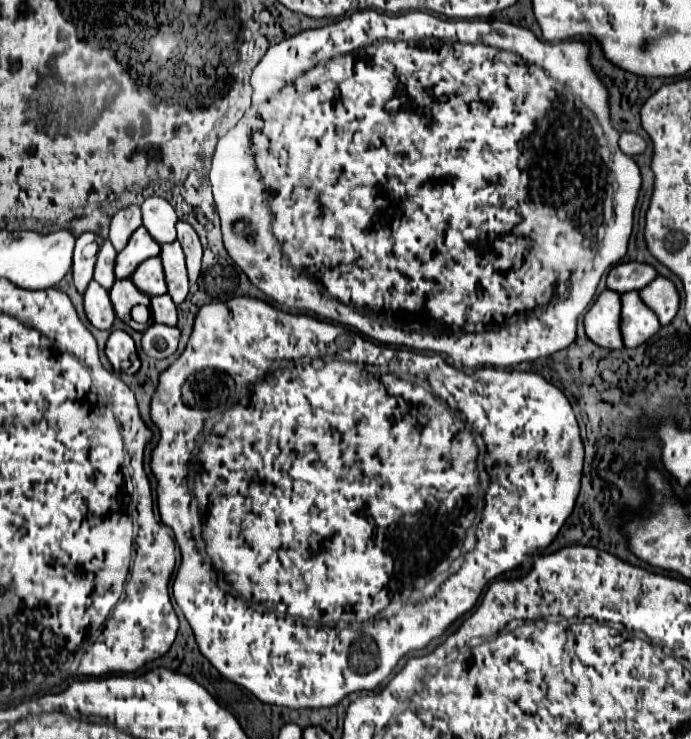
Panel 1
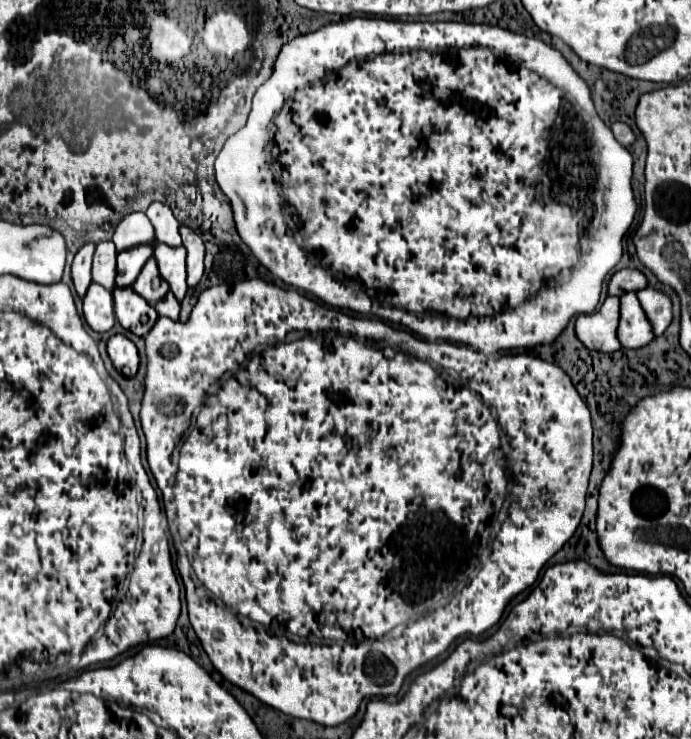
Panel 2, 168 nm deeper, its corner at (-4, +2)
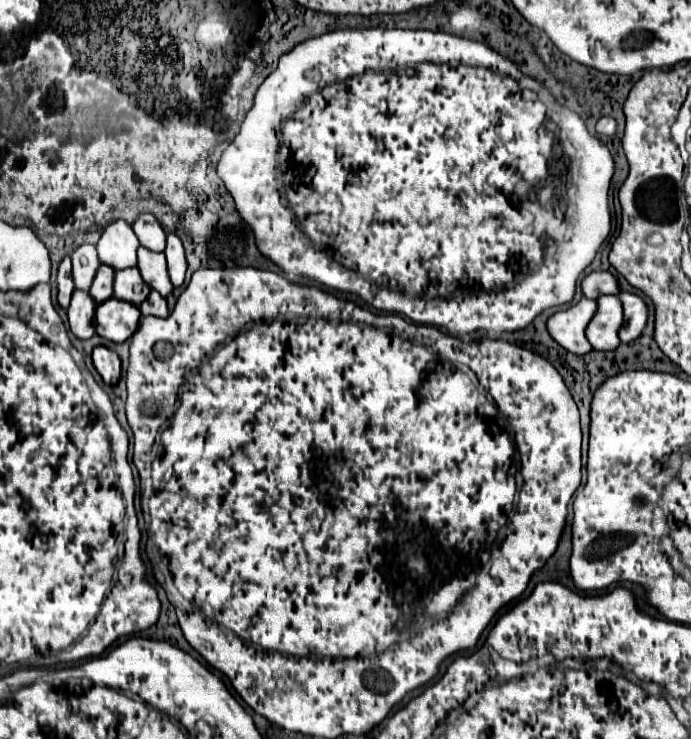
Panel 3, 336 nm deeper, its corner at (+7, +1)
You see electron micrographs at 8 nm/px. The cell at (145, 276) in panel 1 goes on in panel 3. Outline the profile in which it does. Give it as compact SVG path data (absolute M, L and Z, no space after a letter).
M137 267L123 269L123 271L115 273L113 297L121 299L121 301L129 301L133 305L139 305L141 301L145 301L147 295L149 295L149 287L145 285L145 281L141 281Z

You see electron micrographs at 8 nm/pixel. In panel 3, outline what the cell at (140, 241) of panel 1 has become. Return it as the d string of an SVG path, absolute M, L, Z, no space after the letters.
M101 265L97 269L97 275L95 275L93 285L89 289L89 295L93 297L93 301L97 305L103 303L103 301L107 301L113 295L113 277L115 277L115 271L109 269L107 265Z

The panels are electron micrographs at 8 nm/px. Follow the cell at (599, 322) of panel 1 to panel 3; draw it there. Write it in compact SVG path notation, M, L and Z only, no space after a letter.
M583 297L579 303L551 315L547 319L547 331L563 349L585 355L593 349L589 341L585 341L585 325L589 325L589 317L593 317L595 311L597 303Z

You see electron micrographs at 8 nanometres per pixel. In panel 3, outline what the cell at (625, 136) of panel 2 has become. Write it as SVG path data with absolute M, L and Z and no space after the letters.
M601 117L597 121L597 133L599 135L613 135L615 133L615 119L613 117Z

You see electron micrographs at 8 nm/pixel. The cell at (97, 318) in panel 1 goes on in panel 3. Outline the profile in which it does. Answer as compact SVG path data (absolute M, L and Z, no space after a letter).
M81 291L73 293L67 315L69 315L71 333L77 339L89 339L95 335L95 329L93 329L93 309L95 307L97 307L95 301L89 299L87 293L81 293Z

